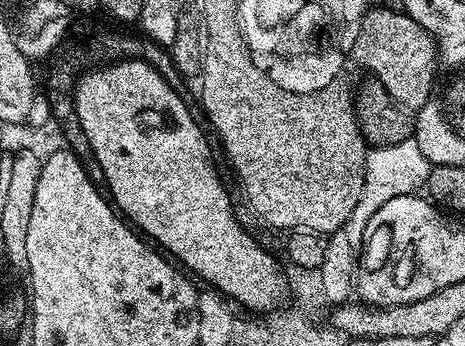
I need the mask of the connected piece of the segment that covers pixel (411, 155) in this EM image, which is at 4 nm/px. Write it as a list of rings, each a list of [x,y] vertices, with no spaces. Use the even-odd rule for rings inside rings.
[[[413,138],[396,146],[371,147],[367,151],[364,190],[360,194],[360,202],[356,202],[356,210],[352,210],[352,218],[345,229],[354,249],[363,247],[372,214],[376,214],[376,210],[380,210],[384,202],[392,202],[392,198],[417,193],[430,176],[431,167],[430,159],[422,153],[418,141]]]

